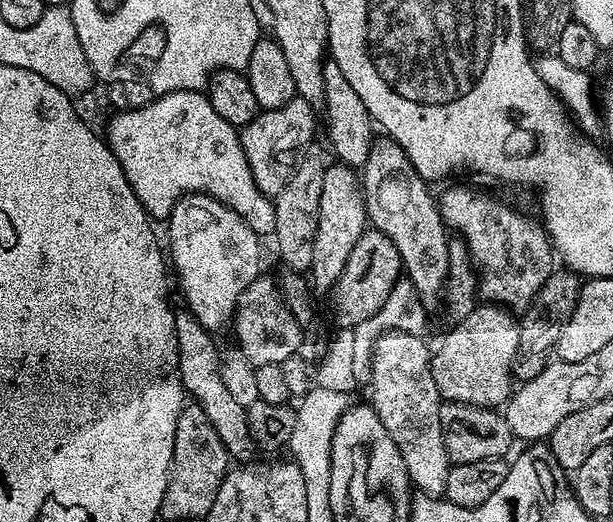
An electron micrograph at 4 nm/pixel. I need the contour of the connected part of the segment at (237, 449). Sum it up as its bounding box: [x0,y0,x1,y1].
[173,308,255,459]

